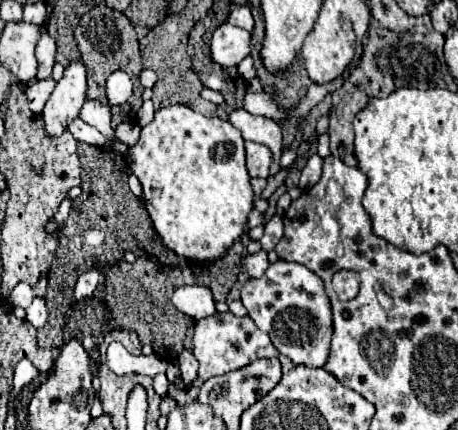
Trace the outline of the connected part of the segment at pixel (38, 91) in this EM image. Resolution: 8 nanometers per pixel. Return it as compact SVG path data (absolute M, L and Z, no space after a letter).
M49 76L49 78L45 78L45 80L35 80L35 84L31 84L31 86L25 90L25 94L29 96L29 108L31 108L33 114L39 116L39 114L43 112L43 106L45 106L45 102L47 102L53 86L55 86L55 80Z

